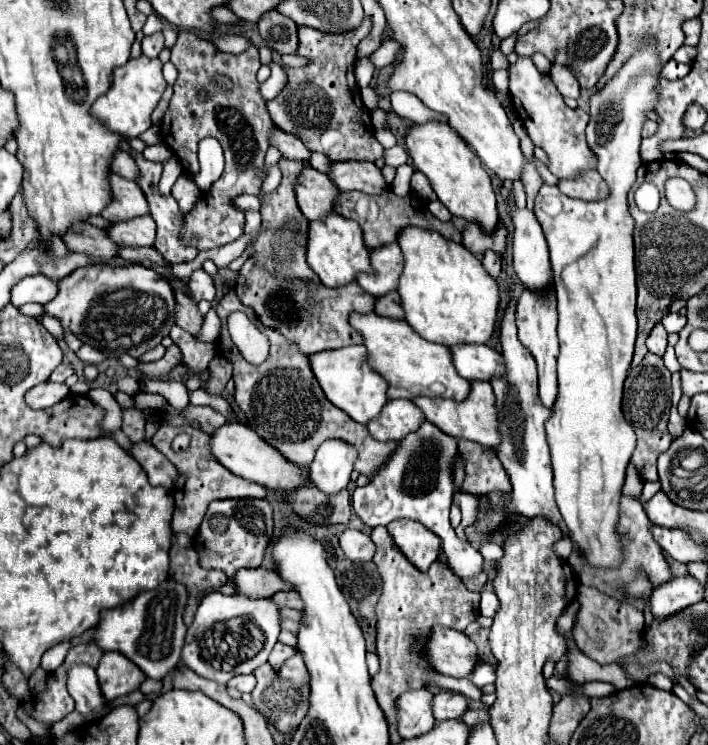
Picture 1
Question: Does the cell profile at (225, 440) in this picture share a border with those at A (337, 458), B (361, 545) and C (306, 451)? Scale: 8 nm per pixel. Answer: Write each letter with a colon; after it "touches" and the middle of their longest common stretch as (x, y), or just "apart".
A: touches (308, 475)
B: apart
C: touches (275, 447)

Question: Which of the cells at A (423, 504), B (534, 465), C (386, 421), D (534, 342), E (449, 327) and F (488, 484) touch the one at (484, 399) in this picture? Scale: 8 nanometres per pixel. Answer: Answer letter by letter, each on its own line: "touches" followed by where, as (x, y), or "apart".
A: touches (440, 429)
B: touches (496, 414)
C: touches (420, 409)
D: apart
E: apart
F: touches (475, 442)

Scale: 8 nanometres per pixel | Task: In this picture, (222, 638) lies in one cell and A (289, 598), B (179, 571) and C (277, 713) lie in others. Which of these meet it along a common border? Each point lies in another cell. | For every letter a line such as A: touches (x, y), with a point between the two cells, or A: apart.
A: touches (275, 602)
B: touches (196, 611)
C: touches (259, 667)

